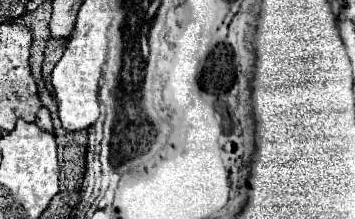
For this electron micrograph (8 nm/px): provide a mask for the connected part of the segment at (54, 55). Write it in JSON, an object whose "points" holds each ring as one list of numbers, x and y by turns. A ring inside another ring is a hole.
{"points":[[49,38,47,46,45,46,45,62,43,62,43,80,47,84,49,90,53,90,51,86,51,72,55,68,55,64,61,60,65,48,67,48,67,40,69,38]]}

